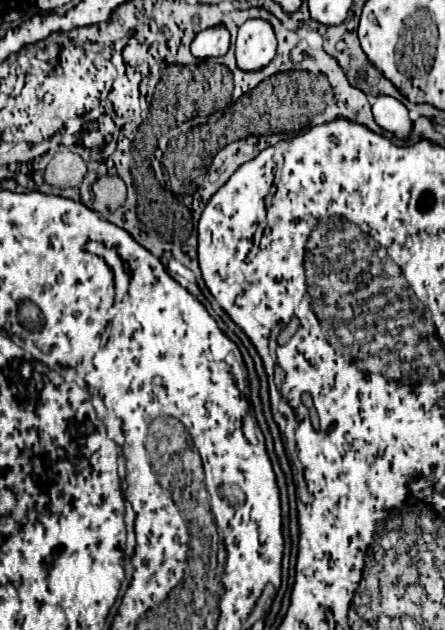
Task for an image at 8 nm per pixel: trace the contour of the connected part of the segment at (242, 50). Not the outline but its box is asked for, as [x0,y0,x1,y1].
[236,19,276,71]

